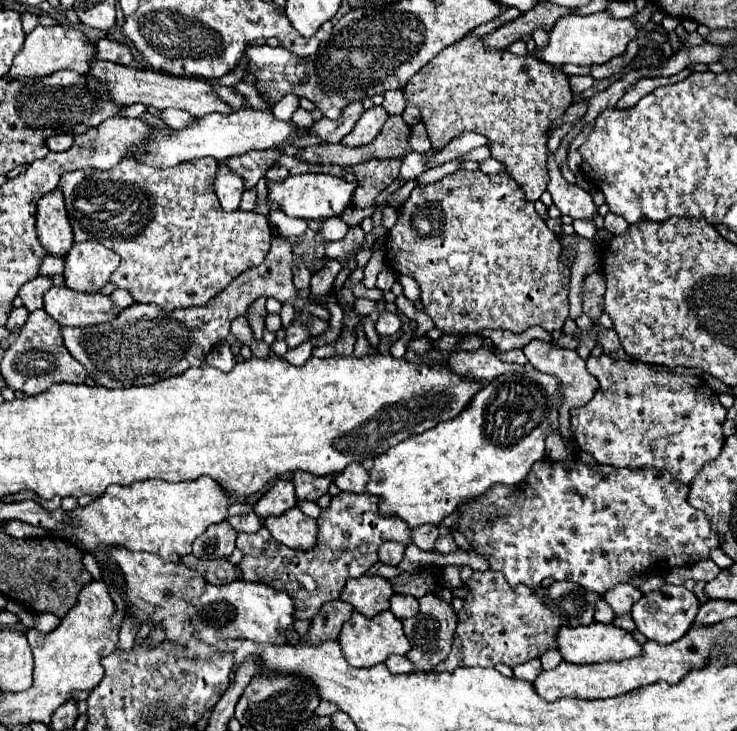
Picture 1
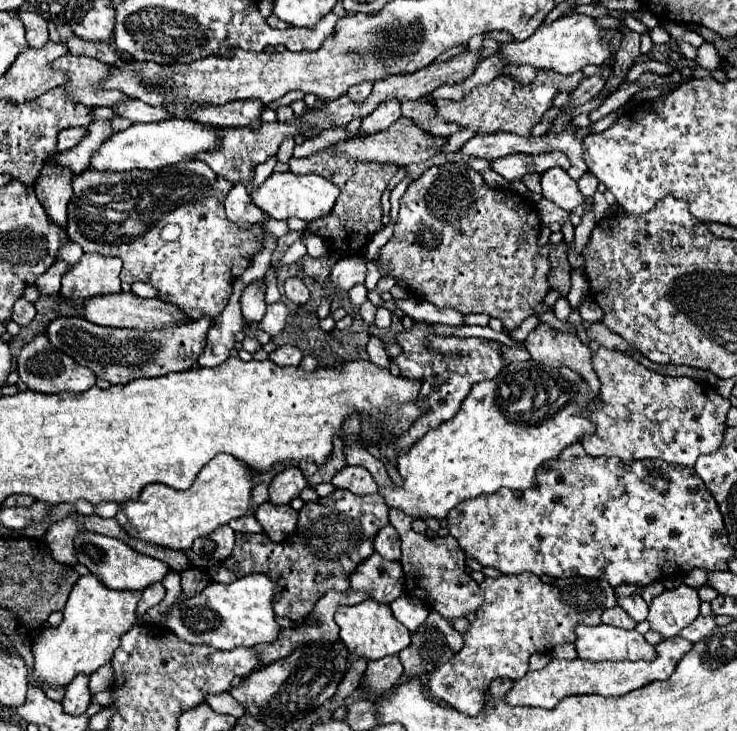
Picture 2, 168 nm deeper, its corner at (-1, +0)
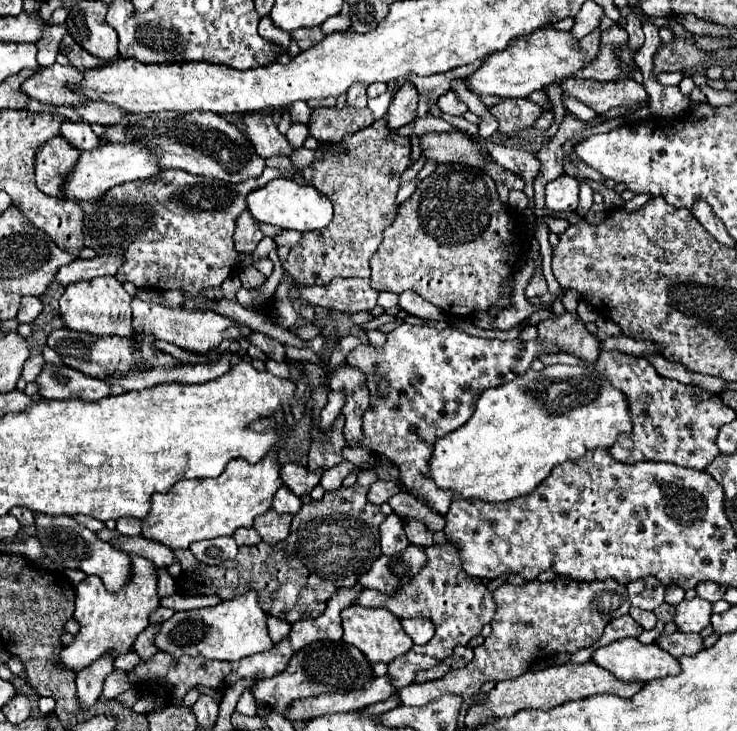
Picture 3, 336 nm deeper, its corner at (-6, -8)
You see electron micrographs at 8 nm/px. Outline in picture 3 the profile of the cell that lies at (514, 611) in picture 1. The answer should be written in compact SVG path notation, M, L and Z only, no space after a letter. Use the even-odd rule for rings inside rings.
M555 577L547 583L535 579L521 587L503 583L493 591L493 599L497 611L491 621L491 635L485 637L483 645L475 647L473 661L463 669L449 671L437 681L411 683L409 687L401 689L399 697L403 705L421 707L445 693L461 695L469 703L481 703L485 701L485 695L481 693L483 683L519 677L521 673L529 671L535 659L545 659L551 653L575 653L577 649L591 647L601 639L603 629L611 619L623 617L631 609L627 587L615 583L613 579L579 583L569 577Z

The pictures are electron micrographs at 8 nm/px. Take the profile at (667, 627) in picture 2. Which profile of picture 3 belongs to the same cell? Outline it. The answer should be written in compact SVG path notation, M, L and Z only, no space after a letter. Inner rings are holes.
M699 597L691 601L681 601L677 605L675 625L683 633L699 633L703 627L709 625L711 619L711 603L703 601Z

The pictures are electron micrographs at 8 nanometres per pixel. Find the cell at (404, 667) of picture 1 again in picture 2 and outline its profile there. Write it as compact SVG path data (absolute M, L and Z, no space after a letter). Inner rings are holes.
M382 657L378 661L368 661L366 679L376 693L382 693L394 687L400 681L402 673L404 673L404 667L398 657Z

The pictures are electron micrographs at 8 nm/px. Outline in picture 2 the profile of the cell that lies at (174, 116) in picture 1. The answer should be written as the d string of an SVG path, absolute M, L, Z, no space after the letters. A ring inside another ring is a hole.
M134 99L134 101L126 101L126 103L118 103L118 105L114 105L112 109L118 111L122 117L128 117L128 119L132 119L132 121L136 121L136 123L166 121L166 119L172 117L172 113L170 113L166 107L162 107L162 105L150 107L150 105L142 103L142 101L136 101L136 99Z

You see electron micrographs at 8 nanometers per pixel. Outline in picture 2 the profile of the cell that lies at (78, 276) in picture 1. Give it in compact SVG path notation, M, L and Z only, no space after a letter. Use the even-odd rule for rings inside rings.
M84 253L82 259L72 265L62 277L62 297L88 299L92 295L118 293L120 291L122 261L100 253Z

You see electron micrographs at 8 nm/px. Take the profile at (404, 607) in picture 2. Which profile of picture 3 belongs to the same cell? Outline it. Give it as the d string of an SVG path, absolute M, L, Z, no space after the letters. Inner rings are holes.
M401 619L403 629L409 633L415 645L425 645L431 641L435 627L429 619Z

